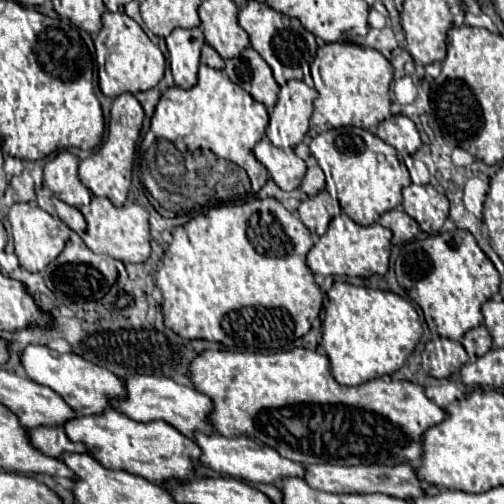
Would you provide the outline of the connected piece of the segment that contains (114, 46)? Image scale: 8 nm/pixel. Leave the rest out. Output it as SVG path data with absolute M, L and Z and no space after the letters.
M105 12L103 14L103 30L94 41L98 82L101 92L109 98L115 98L123 92L137 94L141 90L149 90L159 84L165 70L165 58L161 50L149 40L149 36L141 30L141 26L121 12Z

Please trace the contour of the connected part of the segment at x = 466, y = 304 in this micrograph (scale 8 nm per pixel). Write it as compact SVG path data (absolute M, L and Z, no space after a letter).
M467 230L405 242L395 260L395 276L409 298L423 310L429 330L449 340L459 340L467 330L481 326L483 302L499 292L499 272Z

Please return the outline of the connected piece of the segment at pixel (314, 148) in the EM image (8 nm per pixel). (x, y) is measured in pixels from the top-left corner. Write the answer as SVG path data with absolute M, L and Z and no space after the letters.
M353 126L335 128L329 132L323 132L321 136L329 144L327 156L325 156L325 150L321 148L321 144L313 142L313 140L309 144L311 152L319 164L329 162L327 168L337 186L330 184L331 186L326 187L325 185L325 189L334 199L338 200L337 196L339 196L342 211L349 214L349 218L353 218L353 222L357 222L361 226L375 224L383 212L393 210L401 204L401 190L405 184L411 184L411 178L409 178L407 166L403 162L403 156L397 154L397 150L393 150L393 146L389 146L375 134L371 134L363 128L353 128Z

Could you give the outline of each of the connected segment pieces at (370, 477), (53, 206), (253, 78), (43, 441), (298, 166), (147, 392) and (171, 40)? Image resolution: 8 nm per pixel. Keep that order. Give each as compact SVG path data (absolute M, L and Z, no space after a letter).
M317 464L317 466L305 466L309 474L305 474L305 482L317 490L323 492L345 492L345 494L387 494L395 498L417 498L423 496L423 490L419 488L419 478L415 474L415 468L411 464L401 466L329 466L329 464Z
M39 190L39 192L37 192L37 198L39 198L39 206L41 206L45 212L49 212L51 216L63 220L63 222L65 222L71 230L75 230L77 234L83 234L83 232L85 232L87 222L85 222L83 214L81 214L77 208L73 208L73 206L61 202L61 200L55 198L49 190Z
M251 46L247 50L243 50L237 58L227 60L225 72L237 86L247 90L257 102L265 104L267 108L275 106L277 94L285 86L285 84L275 82L275 76L273 78L269 64Z
M37 426L35 430L27 430L27 434L29 434L29 442L33 442L37 450L53 458L59 458L63 452L87 452L83 444L71 442L61 426L51 426L51 428Z
M263 136L253 148L255 158L269 170L275 184L283 190L299 188L305 176L305 162L293 150L281 150L271 144L267 136Z
M125 376L123 382L125 382L125 398L109 400L109 404L115 410L127 414L129 418L133 418L137 422L163 420L187 438L193 438L195 430L211 434L211 424L209 424L207 416L209 416L213 404L205 394L197 392L195 388L177 384L171 378L157 378L157 376Z
M175 28L167 38L169 66L179 88L193 88L197 84L199 54L205 44L201 28Z

